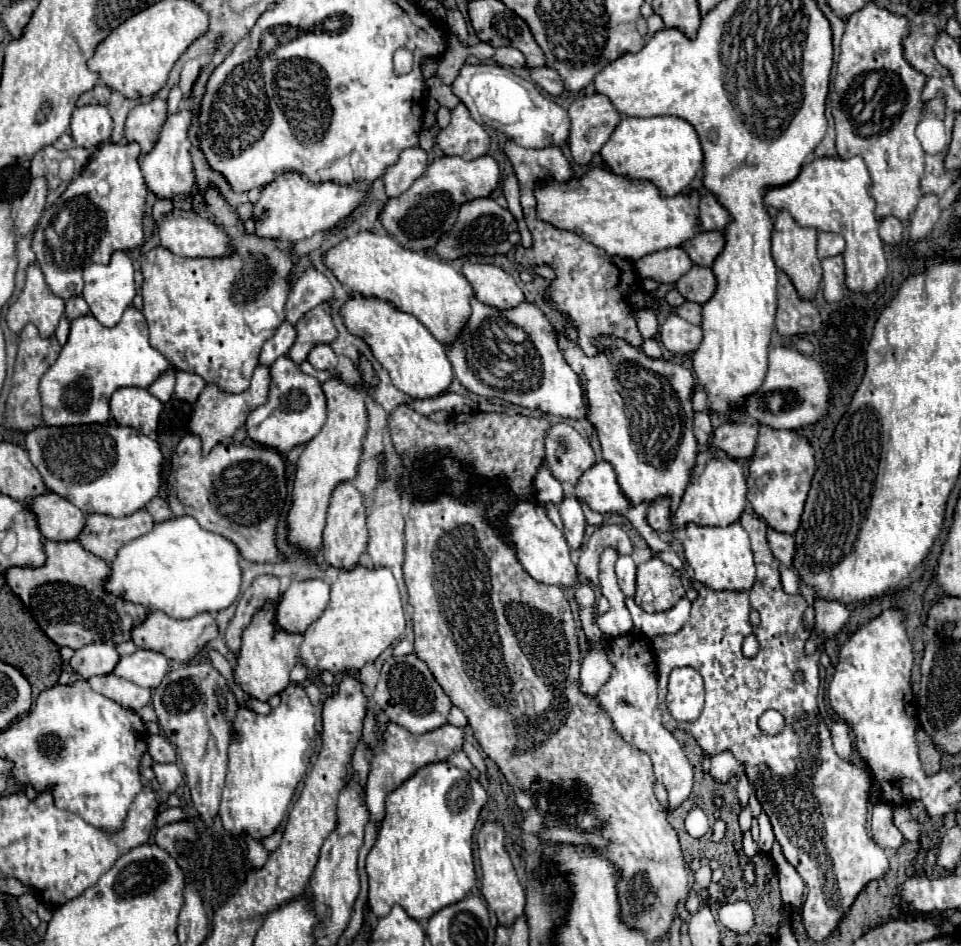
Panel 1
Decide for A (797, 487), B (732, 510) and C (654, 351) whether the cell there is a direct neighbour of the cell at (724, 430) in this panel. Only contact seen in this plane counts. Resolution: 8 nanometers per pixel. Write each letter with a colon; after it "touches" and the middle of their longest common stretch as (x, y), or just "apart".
A: touches (755, 442)
B: touches (725, 454)
C: apart

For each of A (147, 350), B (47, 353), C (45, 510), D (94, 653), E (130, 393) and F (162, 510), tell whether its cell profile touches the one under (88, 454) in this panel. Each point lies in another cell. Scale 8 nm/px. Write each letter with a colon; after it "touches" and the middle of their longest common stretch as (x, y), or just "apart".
A: touches (76, 424)
B: touches (33, 429)
C: touches (69, 501)
D: apart
E: touches (132, 427)
F: touches (150, 500)

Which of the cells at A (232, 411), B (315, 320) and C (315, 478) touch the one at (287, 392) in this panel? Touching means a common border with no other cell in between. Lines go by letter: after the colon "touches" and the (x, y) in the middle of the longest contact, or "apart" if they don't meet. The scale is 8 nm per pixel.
A: touches (265, 401)
B: touches (291, 359)
C: touches (326, 413)

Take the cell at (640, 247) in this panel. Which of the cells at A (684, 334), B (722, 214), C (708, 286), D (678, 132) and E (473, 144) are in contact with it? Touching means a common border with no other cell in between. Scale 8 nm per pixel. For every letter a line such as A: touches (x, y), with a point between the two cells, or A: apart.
A: apart
B: touches (699, 213)
C: apart
D: touches (645, 179)
E: apart

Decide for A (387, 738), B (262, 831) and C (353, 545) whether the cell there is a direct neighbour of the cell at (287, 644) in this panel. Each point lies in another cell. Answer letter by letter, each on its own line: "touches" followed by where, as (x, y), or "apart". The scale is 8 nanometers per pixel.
A: apart
B: touches (284, 688)
C: apart

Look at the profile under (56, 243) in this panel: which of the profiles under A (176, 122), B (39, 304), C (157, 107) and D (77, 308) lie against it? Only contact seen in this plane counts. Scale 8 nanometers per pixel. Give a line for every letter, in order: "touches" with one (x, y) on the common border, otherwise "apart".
A: touches (142, 173)
B: touches (47, 283)
C: touches (137, 142)
D: touches (73, 296)

